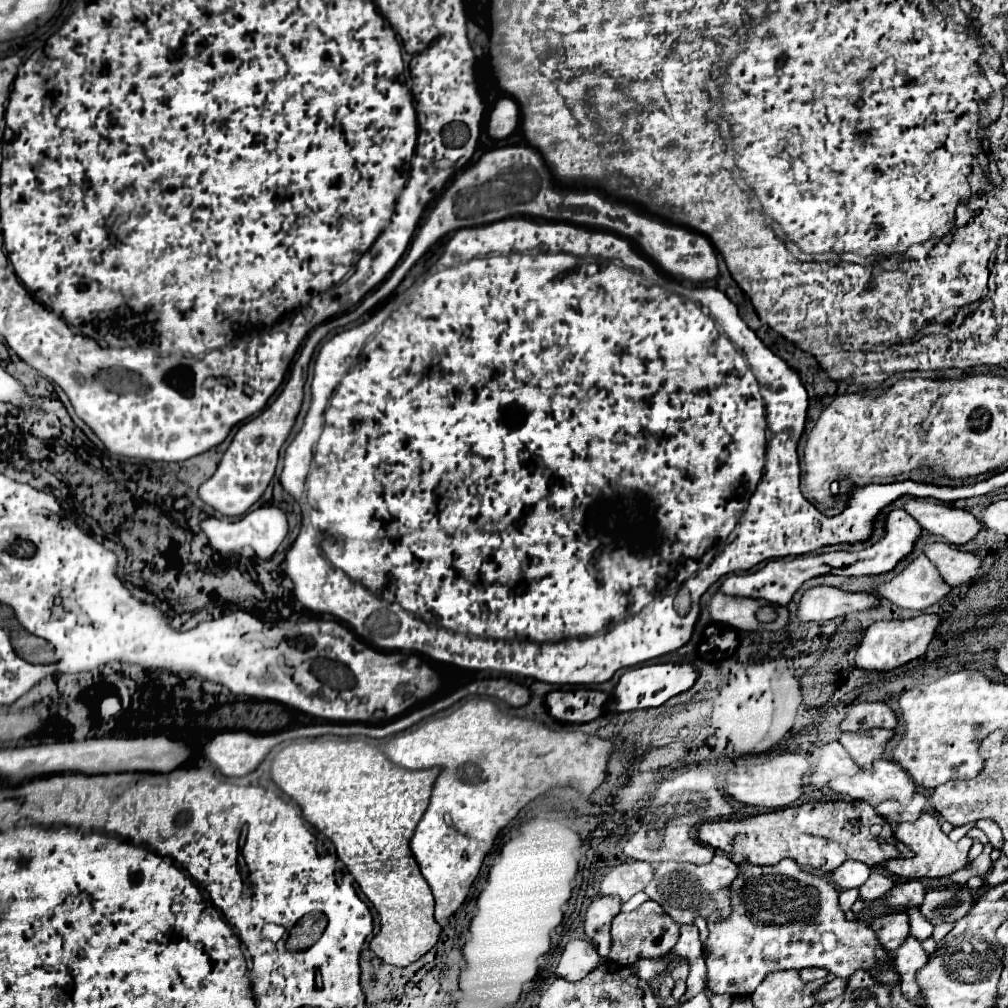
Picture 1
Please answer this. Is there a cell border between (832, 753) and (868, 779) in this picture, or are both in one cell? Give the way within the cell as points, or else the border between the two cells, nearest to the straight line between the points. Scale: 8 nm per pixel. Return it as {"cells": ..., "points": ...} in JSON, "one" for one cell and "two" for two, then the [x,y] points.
{"cells":"two","points":[[828,788],[828,785],[835,778],[854,776],[855,774],[860,773],[862,769]]}

